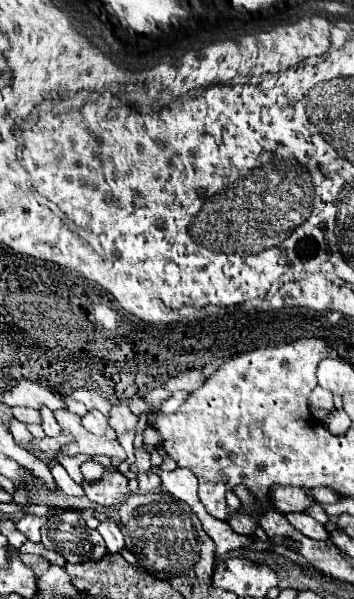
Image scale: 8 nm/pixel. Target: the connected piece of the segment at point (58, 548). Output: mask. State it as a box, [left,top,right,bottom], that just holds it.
[41,510,107,564]

